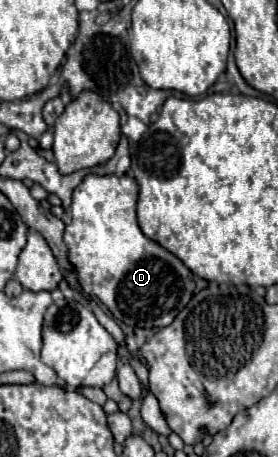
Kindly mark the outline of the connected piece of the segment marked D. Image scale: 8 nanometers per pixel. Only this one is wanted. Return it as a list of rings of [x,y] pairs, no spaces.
[[[88,174],[72,196],[72,222],[64,230],[68,258],[76,270],[84,292],[96,296],[114,316],[114,320],[138,328],[164,328],[190,302],[194,292],[194,274],[160,244],[146,238],[136,220],[138,184],[132,176],[94,176]]]

